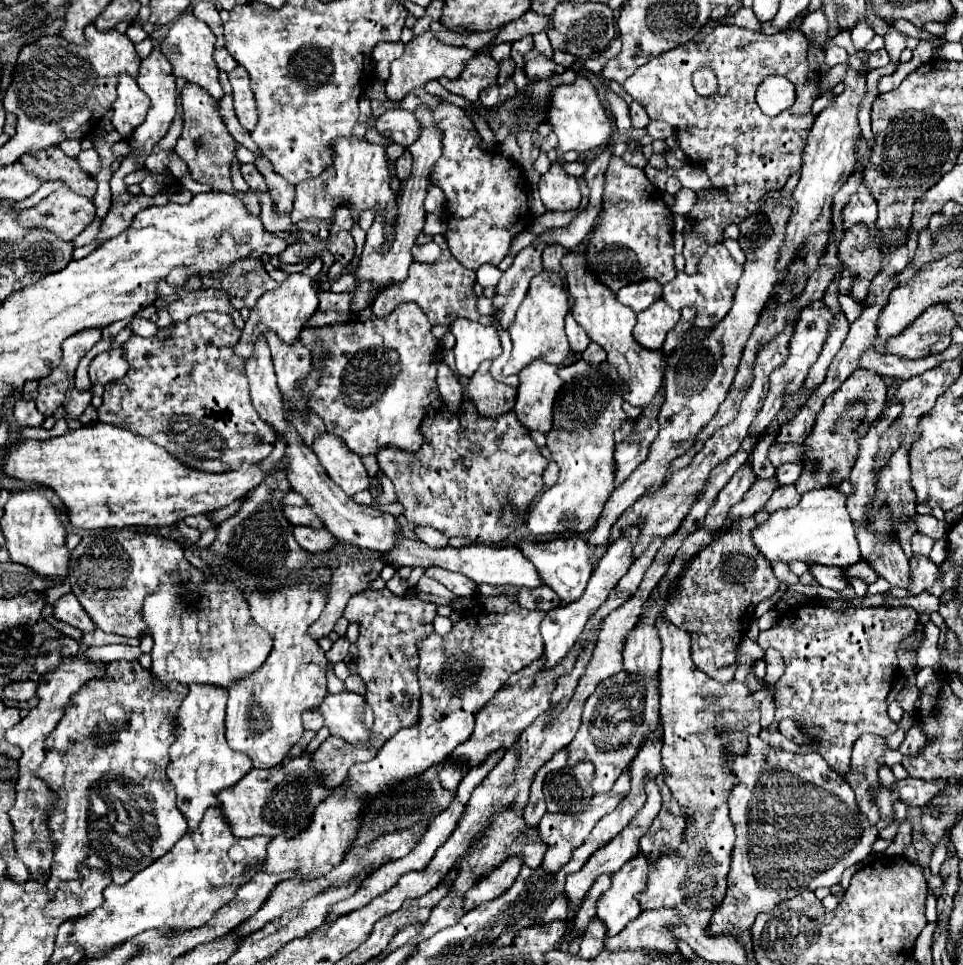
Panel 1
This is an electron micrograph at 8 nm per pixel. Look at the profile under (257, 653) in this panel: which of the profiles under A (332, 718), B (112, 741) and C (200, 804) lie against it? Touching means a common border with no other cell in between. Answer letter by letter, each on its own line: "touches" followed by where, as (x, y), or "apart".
A: apart
B: touches (167, 684)
C: touches (208, 685)

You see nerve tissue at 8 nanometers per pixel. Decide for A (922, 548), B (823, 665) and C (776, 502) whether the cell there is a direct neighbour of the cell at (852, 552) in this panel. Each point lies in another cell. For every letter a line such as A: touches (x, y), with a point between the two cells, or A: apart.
A: apart
B: apart
C: touches (786, 507)

